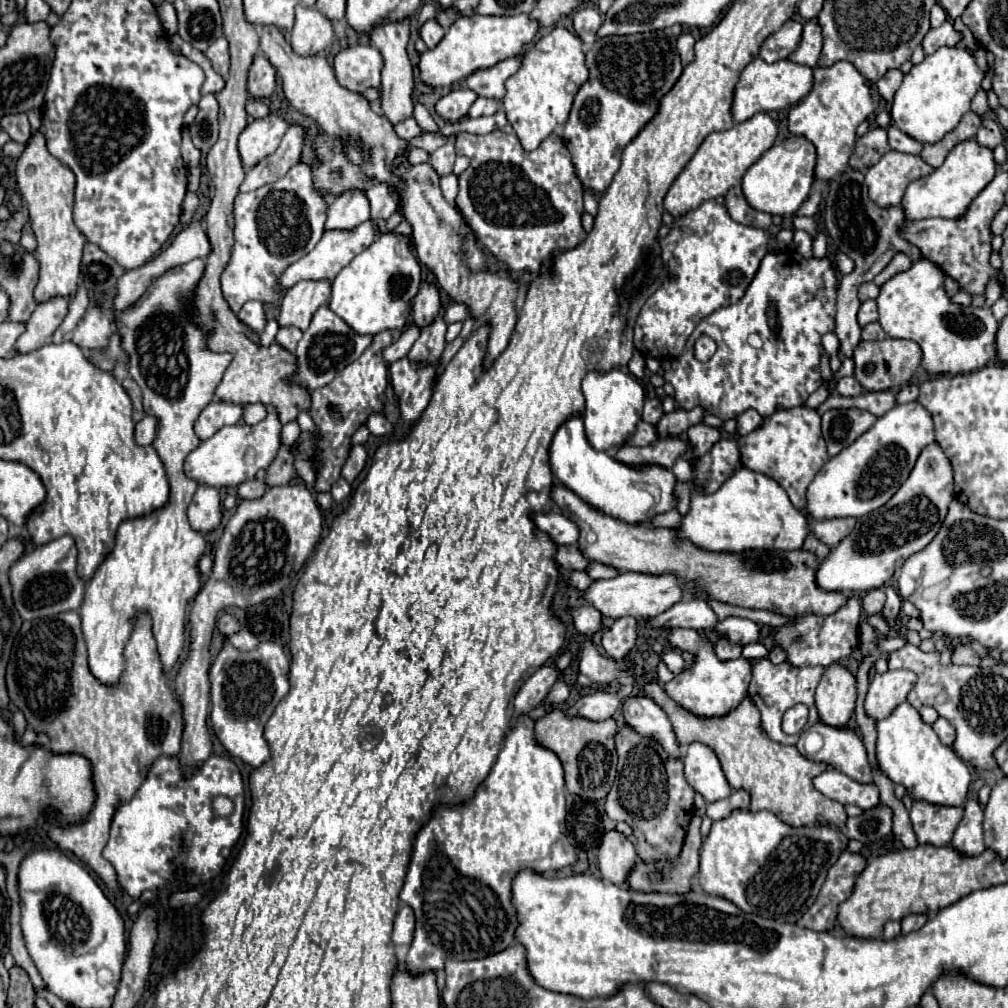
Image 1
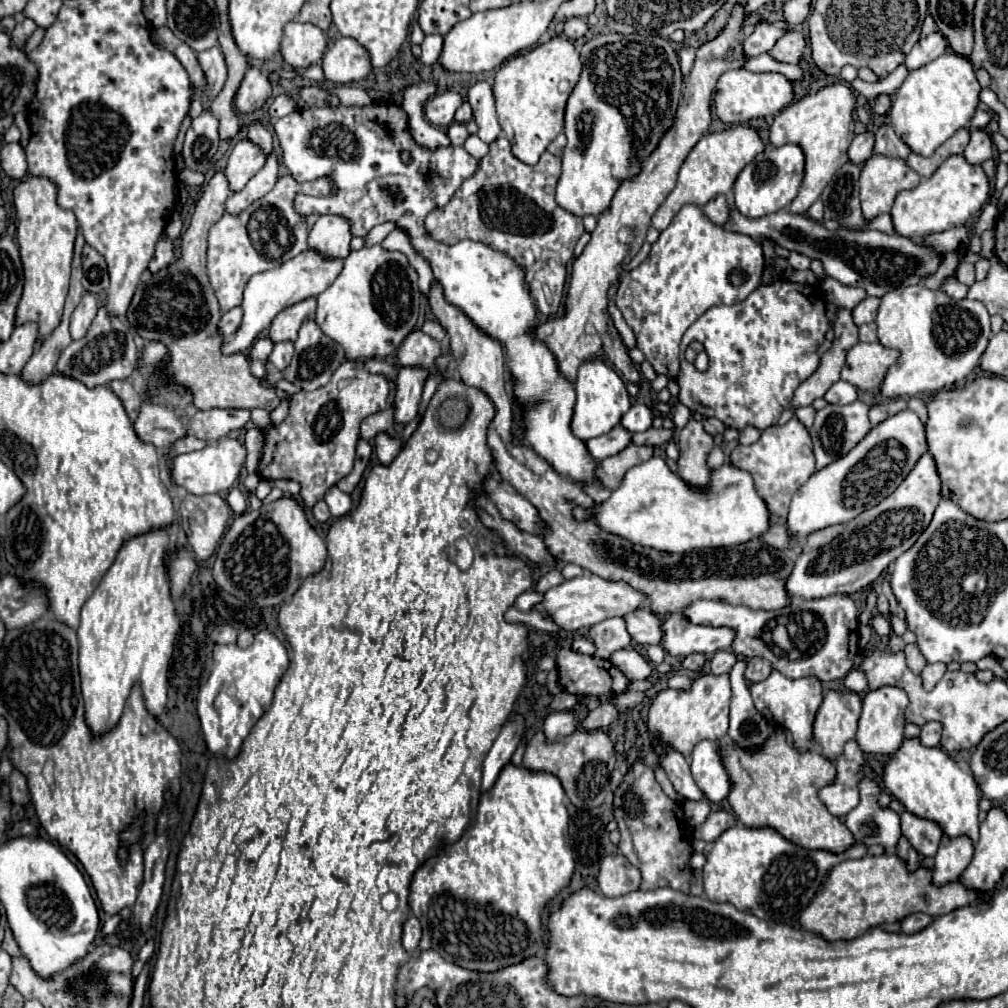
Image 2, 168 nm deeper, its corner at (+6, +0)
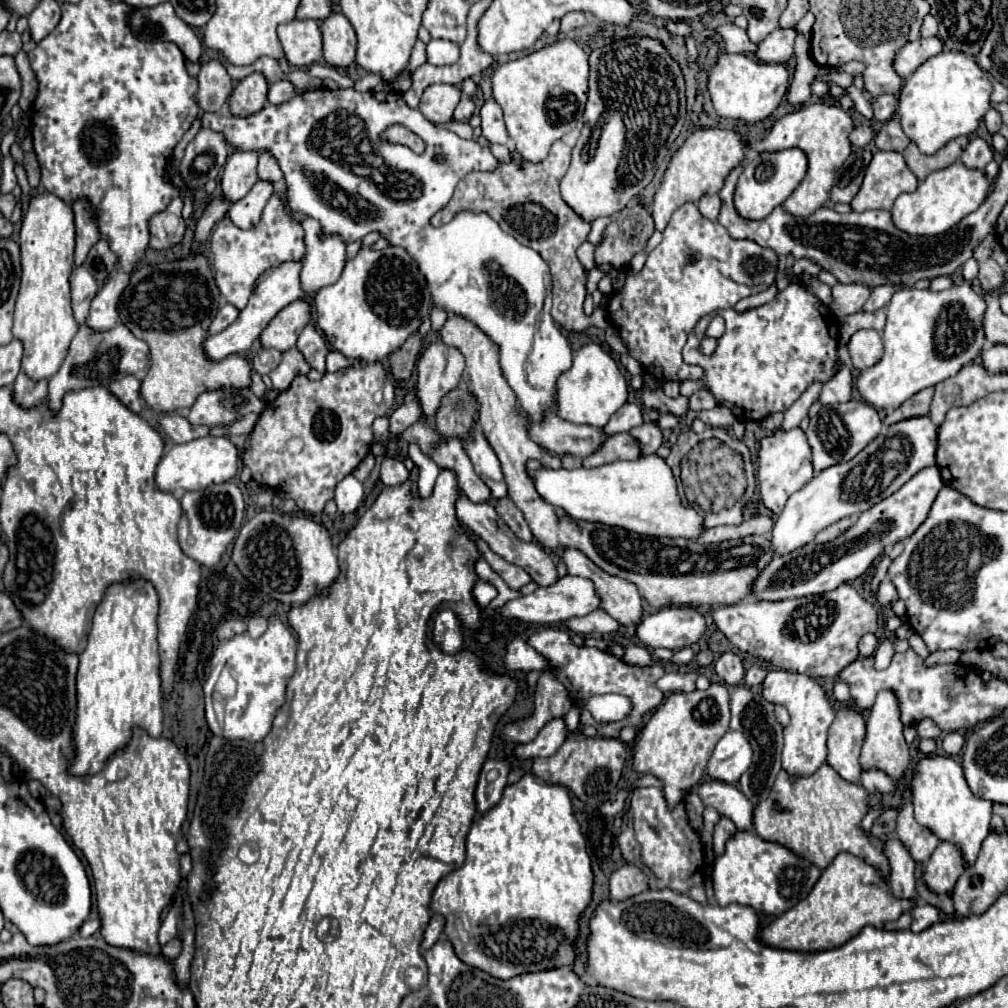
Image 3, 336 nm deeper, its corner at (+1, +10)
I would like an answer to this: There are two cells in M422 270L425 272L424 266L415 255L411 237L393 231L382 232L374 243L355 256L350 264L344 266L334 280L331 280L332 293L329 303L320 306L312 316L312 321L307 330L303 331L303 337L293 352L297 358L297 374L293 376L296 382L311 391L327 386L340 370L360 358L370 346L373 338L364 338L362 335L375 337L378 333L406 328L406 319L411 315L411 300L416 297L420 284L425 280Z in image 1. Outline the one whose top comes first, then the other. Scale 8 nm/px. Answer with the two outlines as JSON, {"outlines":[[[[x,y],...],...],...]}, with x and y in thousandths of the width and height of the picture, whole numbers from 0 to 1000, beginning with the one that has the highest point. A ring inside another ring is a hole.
{"outlines":[[[[390,229],[379,230],[328,278],[326,307],[354,331],[372,334],[375,330],[403,325],[403,316],[408,313],[408,298],[422,278],[419,268],[422,270],[412,253],[408,235]]],[[[326,301],[317,304],[291,349],[295,355],[295,371],[291,373],[294,379],[309,388],[324,383],[337,367],[357,355],[367,343],[370,335],[361,335],[359,332],[351,329],[333,311],[329,311]]]]}

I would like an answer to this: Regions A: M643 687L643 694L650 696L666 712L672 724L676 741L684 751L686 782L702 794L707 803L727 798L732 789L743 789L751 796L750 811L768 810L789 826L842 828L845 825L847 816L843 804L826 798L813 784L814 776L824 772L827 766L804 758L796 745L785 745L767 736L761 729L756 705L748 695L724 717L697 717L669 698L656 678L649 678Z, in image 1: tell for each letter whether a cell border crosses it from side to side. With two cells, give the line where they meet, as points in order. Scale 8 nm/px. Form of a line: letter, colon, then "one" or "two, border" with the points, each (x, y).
A: two, border (683, 750), (692, 741), (705, 743), (715, 753), (721, 770), (732, 788)

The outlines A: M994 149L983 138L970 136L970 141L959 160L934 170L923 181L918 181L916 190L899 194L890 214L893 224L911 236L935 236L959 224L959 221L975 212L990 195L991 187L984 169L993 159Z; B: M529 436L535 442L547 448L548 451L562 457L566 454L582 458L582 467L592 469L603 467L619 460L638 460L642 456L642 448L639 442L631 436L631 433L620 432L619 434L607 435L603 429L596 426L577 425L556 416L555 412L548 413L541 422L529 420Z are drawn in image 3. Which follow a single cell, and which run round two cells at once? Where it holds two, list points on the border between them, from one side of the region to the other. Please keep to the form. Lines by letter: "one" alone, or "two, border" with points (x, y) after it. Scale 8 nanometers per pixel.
A: two, border (960, 158), (969, 167), (983, 170)
B: two, border (609, 435), (596, 451), (583, 459)

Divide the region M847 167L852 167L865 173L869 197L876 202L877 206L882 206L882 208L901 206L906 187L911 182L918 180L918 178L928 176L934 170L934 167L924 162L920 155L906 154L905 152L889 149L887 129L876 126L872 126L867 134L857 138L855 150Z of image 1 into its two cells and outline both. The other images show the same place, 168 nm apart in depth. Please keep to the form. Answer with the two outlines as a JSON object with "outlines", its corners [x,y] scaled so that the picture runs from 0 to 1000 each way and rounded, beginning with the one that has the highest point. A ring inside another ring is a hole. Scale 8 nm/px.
{"outlines":[[[[865,125],[860,133],[850,137],[848,149],[840,166],[858,171],[860,167],[869,163],[881,148],[880,128]]],[[[881,148],[875,157],[858,170],[861,192],[870,204],[894,204],[899,186],[904,181],[921,175],[926,165],[913,154]]]]}

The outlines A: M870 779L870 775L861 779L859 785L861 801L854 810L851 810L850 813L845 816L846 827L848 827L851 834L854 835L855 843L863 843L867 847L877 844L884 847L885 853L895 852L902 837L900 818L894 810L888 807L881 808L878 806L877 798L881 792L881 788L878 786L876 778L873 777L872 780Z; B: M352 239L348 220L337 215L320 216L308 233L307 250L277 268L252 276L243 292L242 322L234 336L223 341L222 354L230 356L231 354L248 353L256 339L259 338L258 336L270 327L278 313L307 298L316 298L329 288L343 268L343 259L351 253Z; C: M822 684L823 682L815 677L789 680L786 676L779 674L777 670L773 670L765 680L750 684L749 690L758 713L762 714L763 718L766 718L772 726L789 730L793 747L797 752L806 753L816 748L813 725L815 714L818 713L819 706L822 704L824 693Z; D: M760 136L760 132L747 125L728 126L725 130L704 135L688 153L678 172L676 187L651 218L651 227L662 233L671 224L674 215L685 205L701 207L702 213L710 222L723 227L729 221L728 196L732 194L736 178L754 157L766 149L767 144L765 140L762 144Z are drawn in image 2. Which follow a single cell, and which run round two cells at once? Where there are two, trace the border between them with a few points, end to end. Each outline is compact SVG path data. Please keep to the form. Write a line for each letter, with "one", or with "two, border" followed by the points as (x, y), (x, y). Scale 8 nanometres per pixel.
A: one
B: two, border (308, 249), (313, 249), (326, 258), (342, 259)
C: one
D: two, border (727, 196), (719, 193), (700, 206)

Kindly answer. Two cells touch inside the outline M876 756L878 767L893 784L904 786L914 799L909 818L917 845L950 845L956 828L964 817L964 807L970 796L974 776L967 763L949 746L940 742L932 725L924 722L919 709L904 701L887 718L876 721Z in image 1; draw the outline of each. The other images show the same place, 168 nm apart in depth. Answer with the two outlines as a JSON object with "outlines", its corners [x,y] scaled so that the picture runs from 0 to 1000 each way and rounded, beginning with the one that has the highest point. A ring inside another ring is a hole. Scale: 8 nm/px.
{"outlines":[[[[897,695],[880,712],[869,715],[871,761],[886,778],[897,780],[905,793],[926,799],[955,800],[962,790],[966,770],[959,757],[941,740],[933,736],[925,719],[917,716],[912,703]]],[[[908,794],[902,805],[910,838],[942,838],[948,821],[956,811],[955,800],[926,799]]]]}

